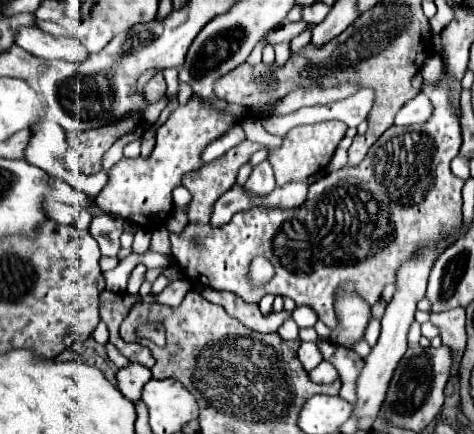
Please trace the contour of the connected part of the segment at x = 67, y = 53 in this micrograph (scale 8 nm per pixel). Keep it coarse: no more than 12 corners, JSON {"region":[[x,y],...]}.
{"region":[[23,27],[17,45],[47,61],[83,63],[89,51],[69,37]]}

